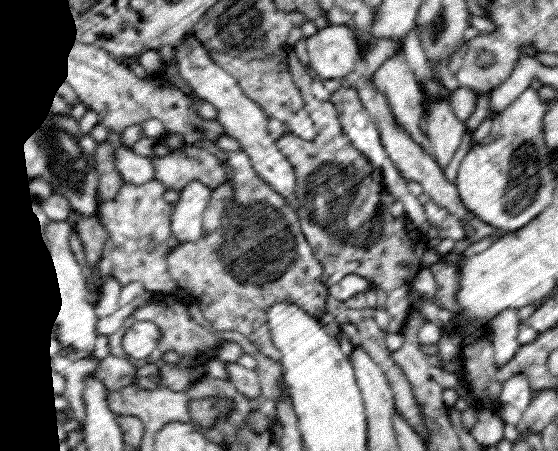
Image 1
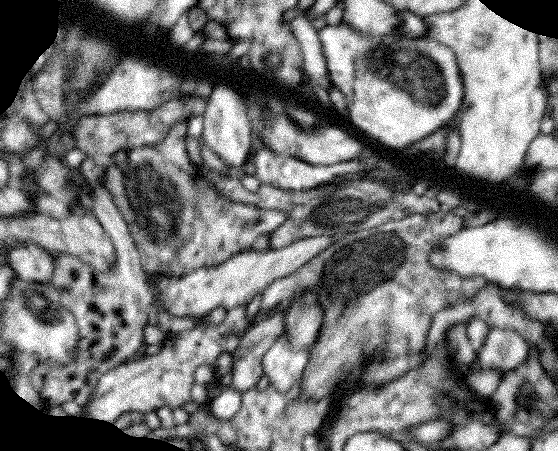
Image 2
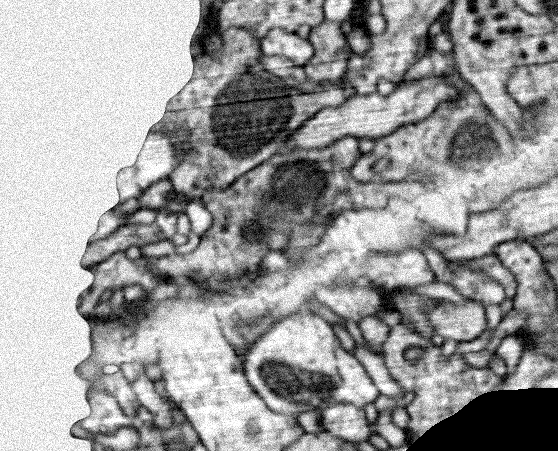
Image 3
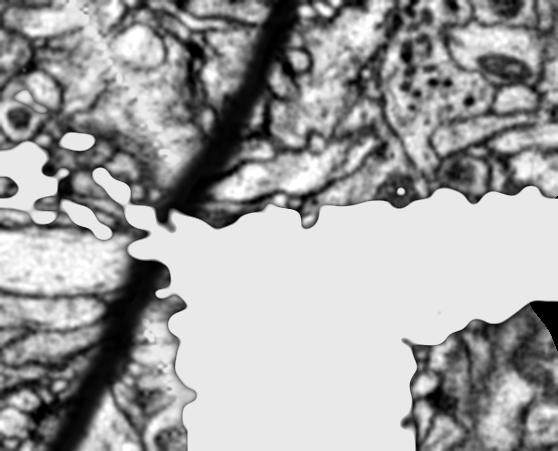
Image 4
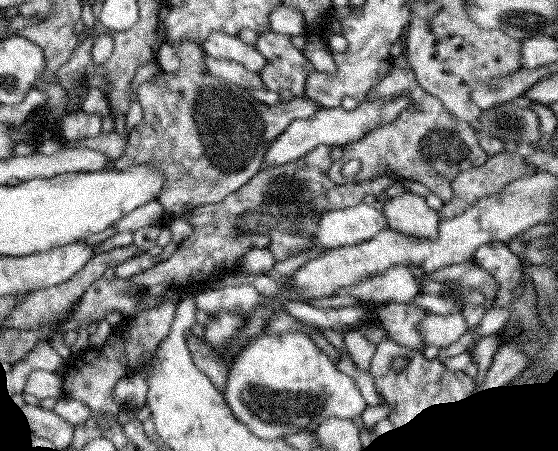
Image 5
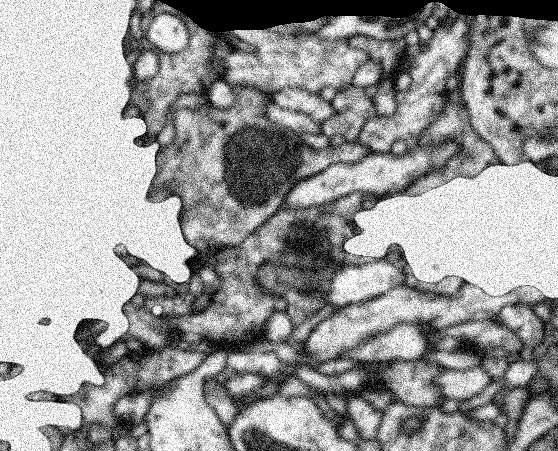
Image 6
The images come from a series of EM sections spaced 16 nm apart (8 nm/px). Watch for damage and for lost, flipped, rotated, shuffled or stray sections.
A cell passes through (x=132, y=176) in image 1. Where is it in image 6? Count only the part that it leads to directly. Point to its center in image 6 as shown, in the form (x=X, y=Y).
(x=367, y=76)

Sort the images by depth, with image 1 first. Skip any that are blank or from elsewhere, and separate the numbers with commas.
1, 2, 3, 4, 5, 6

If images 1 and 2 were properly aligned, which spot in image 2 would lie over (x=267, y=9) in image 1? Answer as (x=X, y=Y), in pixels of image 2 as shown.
(x=148, y=156)

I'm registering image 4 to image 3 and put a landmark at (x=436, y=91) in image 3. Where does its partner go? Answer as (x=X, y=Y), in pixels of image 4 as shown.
(x=365, y=144)

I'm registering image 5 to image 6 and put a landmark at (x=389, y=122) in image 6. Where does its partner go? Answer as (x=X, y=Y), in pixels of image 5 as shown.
(x=333, y=80)

